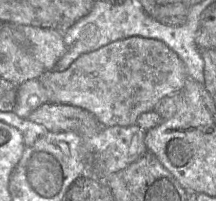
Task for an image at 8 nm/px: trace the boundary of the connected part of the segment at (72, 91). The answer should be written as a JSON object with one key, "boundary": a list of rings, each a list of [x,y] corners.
{"boundary":[[[134,36],[82,54],[65,71],[45,71],[38,81],[50,104],[84,109],[94,115],[102,127],[111,127],[134,125],[140,115],[153,111],[160,100],[180,92],[187,79],[185,64],[166,44],[159,40]]]}

